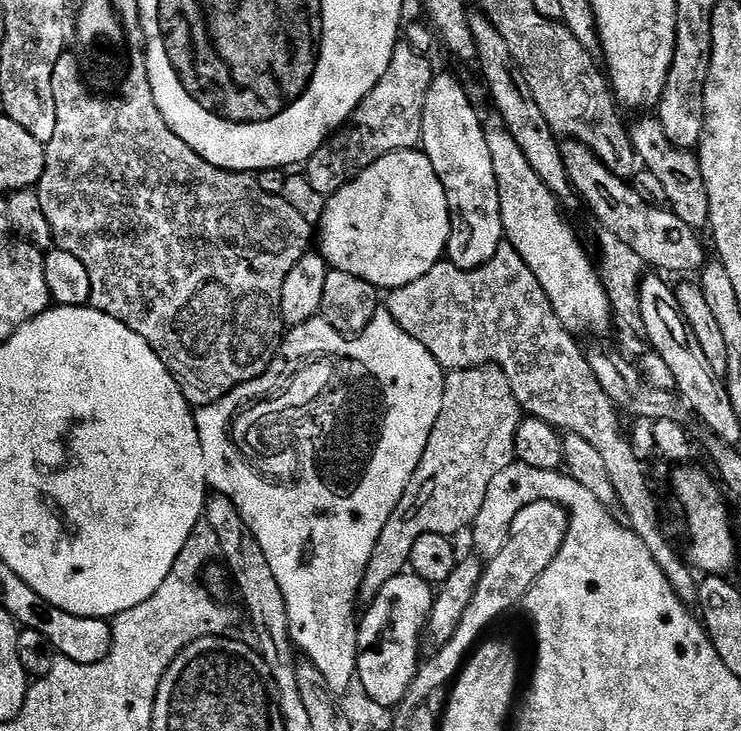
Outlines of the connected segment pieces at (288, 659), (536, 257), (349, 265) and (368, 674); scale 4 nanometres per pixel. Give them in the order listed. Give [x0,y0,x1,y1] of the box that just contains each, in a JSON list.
[[203,494,295,679],[483,114,614,336],[318,150,452,290],[357,574,433,709]]

